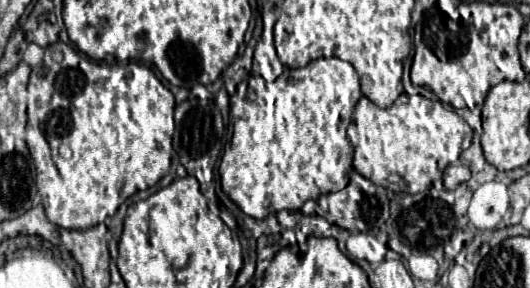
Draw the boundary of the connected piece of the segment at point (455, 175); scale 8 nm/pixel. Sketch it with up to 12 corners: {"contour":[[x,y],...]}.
{"contour":[[461,162],[447,166],[443,184],[455,190],[471,178],[471,170]]}

